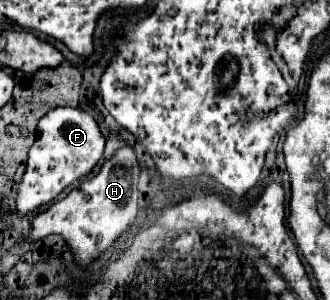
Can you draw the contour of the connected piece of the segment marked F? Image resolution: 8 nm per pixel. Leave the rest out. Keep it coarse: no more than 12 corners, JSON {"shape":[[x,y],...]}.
{"shape":[[53,109],[39,121],[17,195],[21,217],[99,163],[95,119]]}

